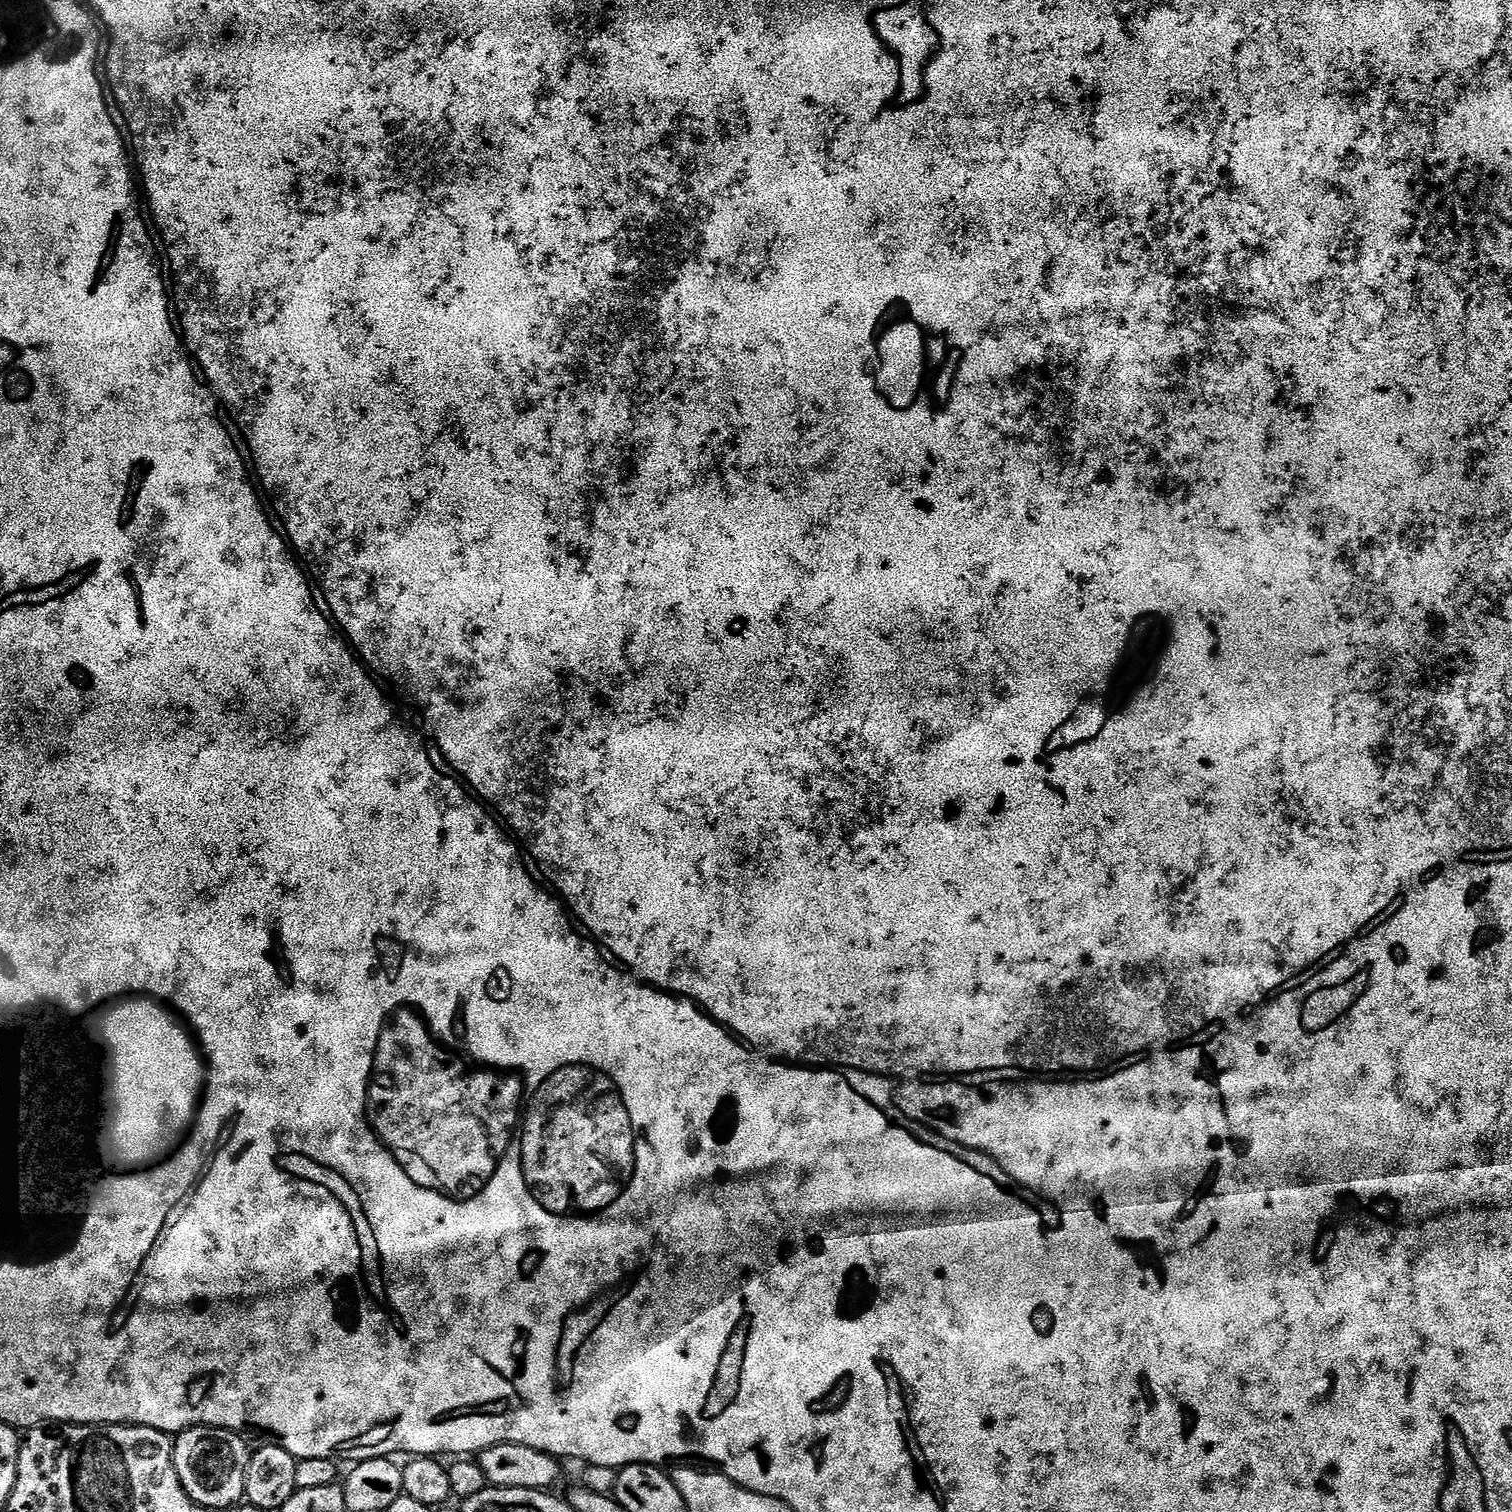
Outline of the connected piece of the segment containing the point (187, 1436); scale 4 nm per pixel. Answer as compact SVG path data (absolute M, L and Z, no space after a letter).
M201 1426L198 1428L185 1428L175 1437L172 1445L172 1457L174 1466L178 1470L180 1484L205 1510L212 1508L232 1508L244 1500L244 1487L246 1486L246 1466L250 1452L246 1448L239 1432L231 1432L228 1428L210 1428Z

